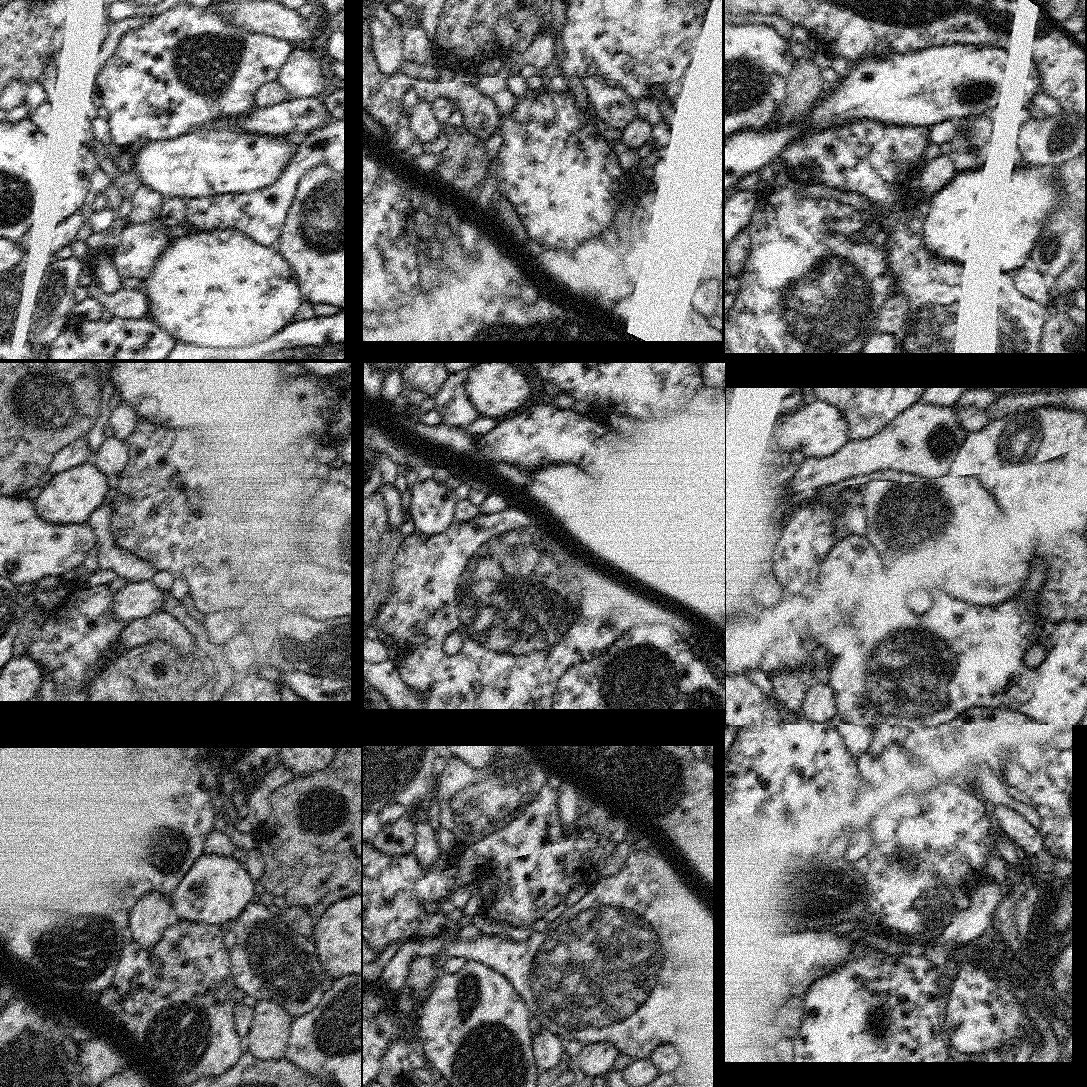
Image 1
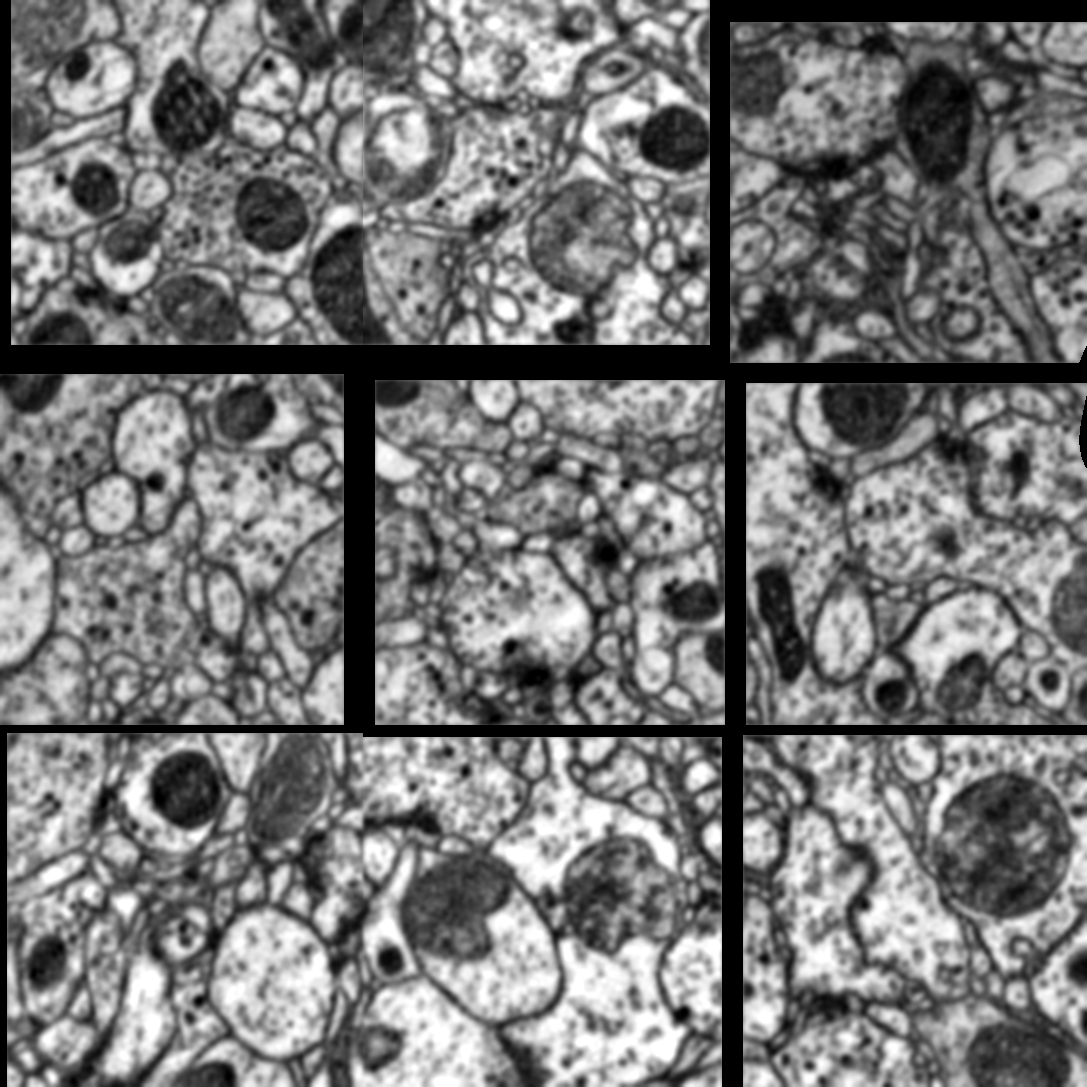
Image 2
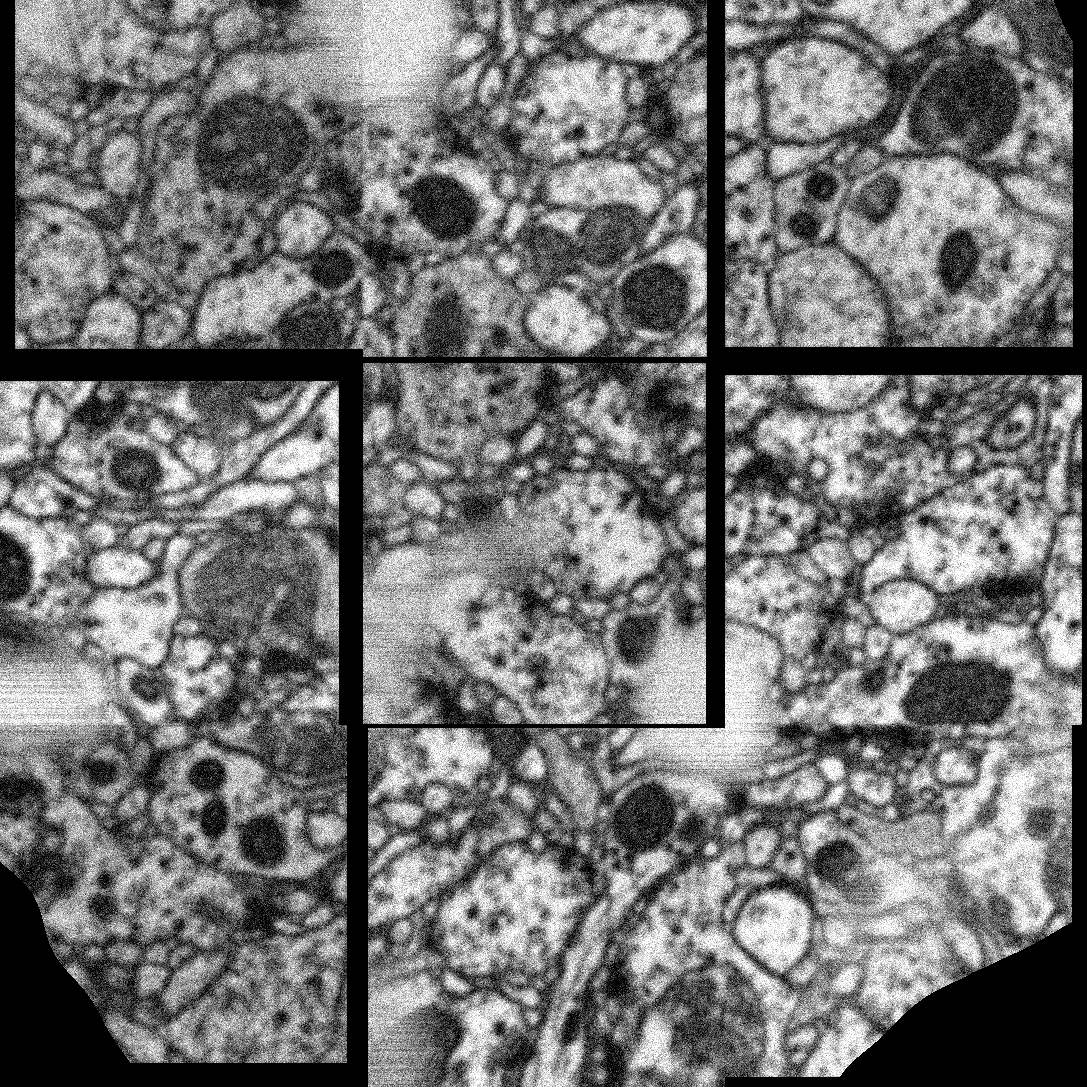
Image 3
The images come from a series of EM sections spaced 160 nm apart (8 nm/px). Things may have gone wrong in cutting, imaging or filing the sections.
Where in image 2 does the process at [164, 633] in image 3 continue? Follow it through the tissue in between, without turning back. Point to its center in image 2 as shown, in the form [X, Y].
[355, 151]

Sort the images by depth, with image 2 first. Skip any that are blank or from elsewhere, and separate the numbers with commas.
2, 1, 3

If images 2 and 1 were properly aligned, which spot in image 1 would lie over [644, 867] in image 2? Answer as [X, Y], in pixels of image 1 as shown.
[884, 690]

